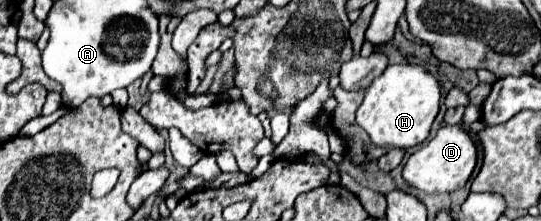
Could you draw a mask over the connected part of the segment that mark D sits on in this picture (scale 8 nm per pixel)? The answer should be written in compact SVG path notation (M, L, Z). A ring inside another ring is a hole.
M445 125L437 131L437 135L419 147L403 167L403 179L407 185L423 191L423 193L451 193L461 189L469 175L473 173L477 163L477 149L471 137L459 125Z

